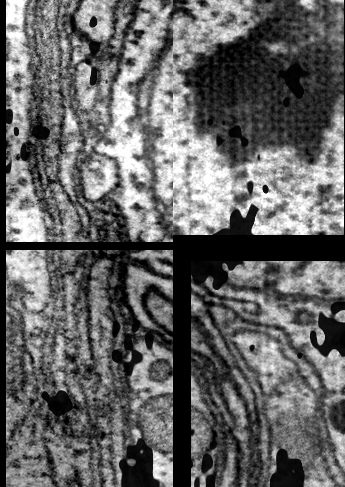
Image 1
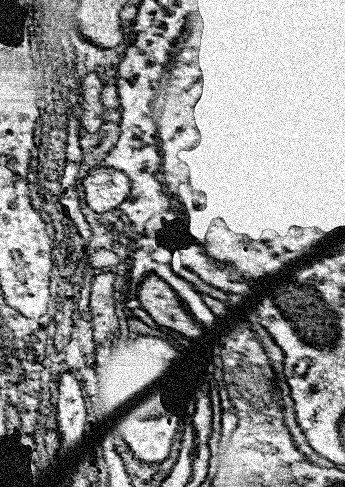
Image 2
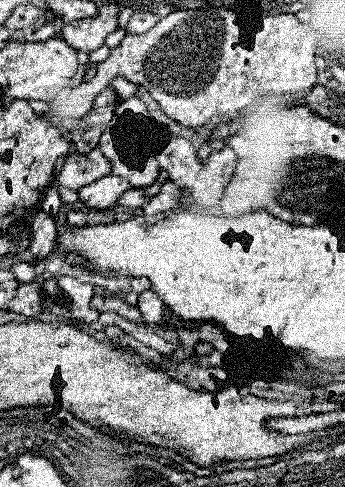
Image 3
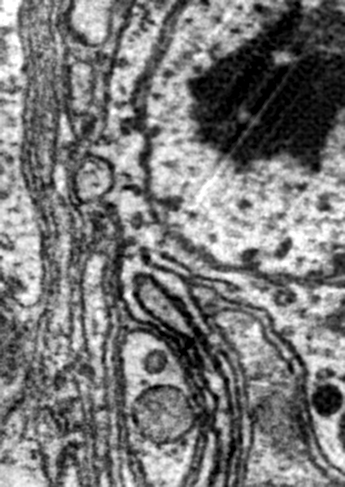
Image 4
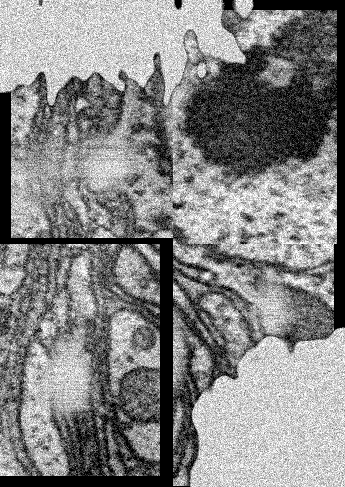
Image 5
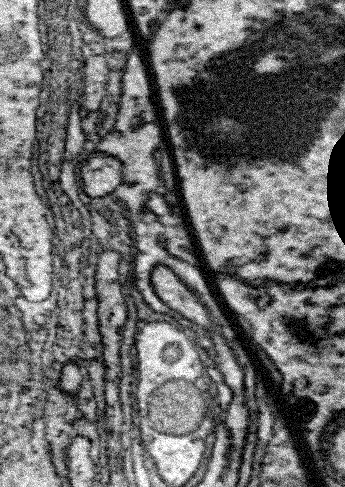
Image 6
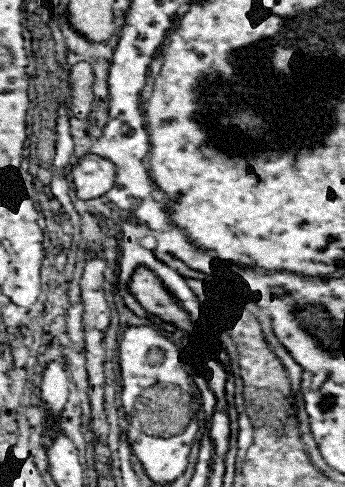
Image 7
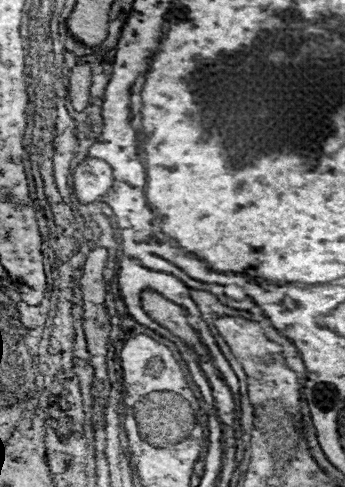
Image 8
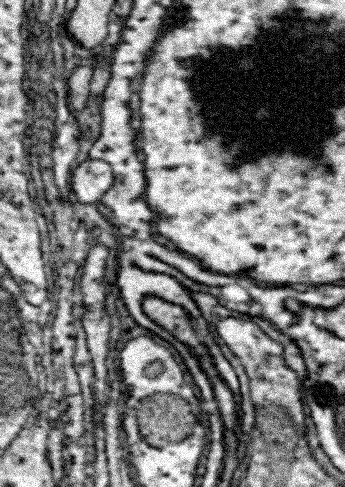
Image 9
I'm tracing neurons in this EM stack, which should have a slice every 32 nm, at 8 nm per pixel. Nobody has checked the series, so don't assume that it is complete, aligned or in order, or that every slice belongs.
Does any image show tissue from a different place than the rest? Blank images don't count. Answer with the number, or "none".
3

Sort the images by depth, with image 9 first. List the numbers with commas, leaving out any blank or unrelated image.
9, 8, 1, 4, 6, 7, 2, 5

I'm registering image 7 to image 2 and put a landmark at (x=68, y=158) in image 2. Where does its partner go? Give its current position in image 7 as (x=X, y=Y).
(x=58, y=147)

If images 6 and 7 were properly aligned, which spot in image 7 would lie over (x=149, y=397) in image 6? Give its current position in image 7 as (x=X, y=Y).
(x=135, y=402)

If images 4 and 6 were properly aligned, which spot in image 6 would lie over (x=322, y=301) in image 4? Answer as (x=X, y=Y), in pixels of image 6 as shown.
(x=304, y=308)

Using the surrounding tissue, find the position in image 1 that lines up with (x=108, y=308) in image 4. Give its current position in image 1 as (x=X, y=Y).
(x=113, y=314)

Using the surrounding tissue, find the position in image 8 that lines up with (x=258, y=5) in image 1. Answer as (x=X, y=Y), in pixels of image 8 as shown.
(x=260, y=14)

